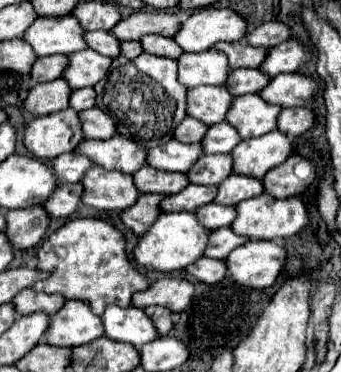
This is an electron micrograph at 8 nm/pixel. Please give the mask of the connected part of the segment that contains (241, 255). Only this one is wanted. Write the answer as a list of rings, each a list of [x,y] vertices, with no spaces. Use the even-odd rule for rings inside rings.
[[[249,241],[227,259],[229,275],[245,287],[265,289],[275,283],[287,261],[287,251],[277,241]]]

